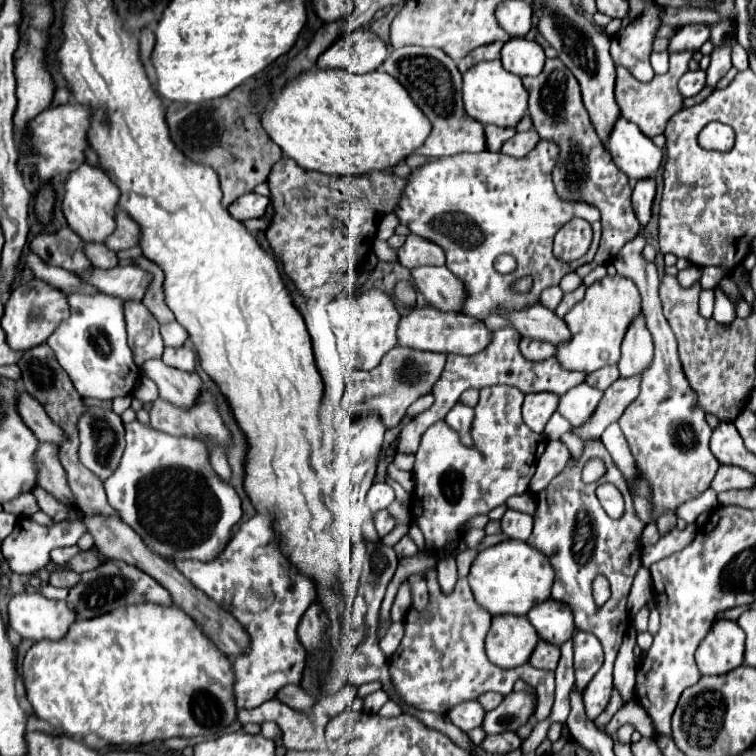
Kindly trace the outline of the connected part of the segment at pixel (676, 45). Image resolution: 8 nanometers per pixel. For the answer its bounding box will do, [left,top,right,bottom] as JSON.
[669,25,709,53]

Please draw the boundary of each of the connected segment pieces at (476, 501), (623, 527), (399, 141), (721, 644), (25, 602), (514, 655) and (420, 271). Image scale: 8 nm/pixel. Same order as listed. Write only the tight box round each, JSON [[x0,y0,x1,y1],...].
[[411,385,545,549],[527,439,643,719],[261,69,431,175],[695,619,745,675],[9,593,75,639],[485,615,539,667],[411,267,467,311]]

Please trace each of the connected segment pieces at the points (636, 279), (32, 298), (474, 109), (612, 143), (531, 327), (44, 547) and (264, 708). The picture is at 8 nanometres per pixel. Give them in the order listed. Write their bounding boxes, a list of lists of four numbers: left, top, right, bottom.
[[613,235,719,521],[1,279,69,353],[463,61,527,127],[605,117,663,181],[505,303,571,345],[1,517,87,573],[237,699,313,751]]

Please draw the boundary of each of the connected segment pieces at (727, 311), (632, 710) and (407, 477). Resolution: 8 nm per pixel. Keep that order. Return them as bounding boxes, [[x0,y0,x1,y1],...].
[[713,285,735,323],[605,701,655,737],[389,465,413,493]]

